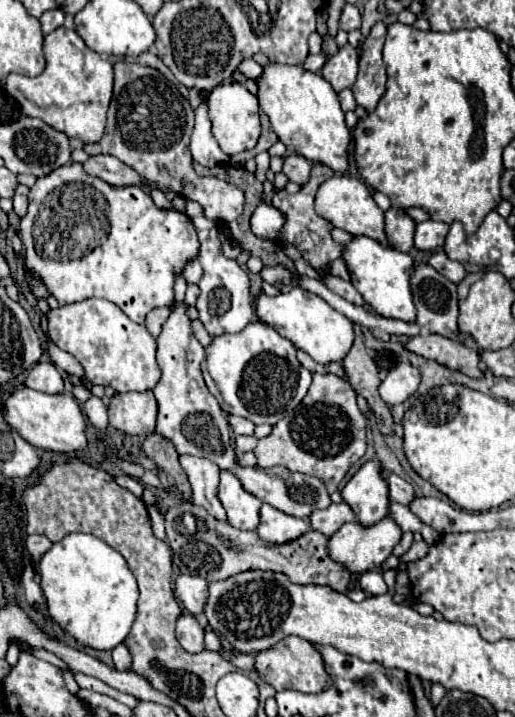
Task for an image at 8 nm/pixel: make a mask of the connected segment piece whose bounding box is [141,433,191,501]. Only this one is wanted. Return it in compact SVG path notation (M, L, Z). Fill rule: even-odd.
M153 433L153 435L147 435L147 437L145 437L141 449L143 449L143 453L145 453L149 459L153 459L169 477L173 477L179 495L181 495L185 501L189 501L189 499L191 499L191 487L189 487L189 481L187 481L185 471L183 471L181 465L179 465L179 455L177 455L175 447L173 447L165 437L161 437L159 433Z

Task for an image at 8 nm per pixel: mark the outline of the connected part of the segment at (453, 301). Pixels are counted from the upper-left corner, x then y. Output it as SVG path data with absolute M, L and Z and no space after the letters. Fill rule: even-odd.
M417 265L411 275L411 291L413 291L413 303L417 309L415 323L419 327L427 327L429 333L443 335L447 339L459 339L465 341L465 335L457 327L457 285L445 279L441 273L437 273L429 265Z

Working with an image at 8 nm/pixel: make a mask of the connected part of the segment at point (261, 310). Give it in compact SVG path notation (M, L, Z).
M299 285L291 287L287 293L277 293L273 297L259 293L255 301L255 315L259 321L273 327L281 337L289 339L297 349L311 355L317 363L341 361L353 345L353 321L337 313L319 295L305 291Z

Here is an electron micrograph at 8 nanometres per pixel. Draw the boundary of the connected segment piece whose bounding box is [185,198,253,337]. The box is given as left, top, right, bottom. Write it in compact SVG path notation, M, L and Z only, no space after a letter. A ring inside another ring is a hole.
M186 200L185 213L191 217L193 225L199 233L199 241L201 241L201 251L199 251L199 263L203 267L203 277L199 281L201 287L201 295L195 303L197 311L199 311L199 319L205 325L205 329L209 331L211 337L223 335L223 333L237 333L243 331L247 323L251 323L253 319L253 299L249 293L249 277L247 273L237 265L237 261L221 255L221 239L219 239L219 229L213 221L209 221L201 207L193 201Z

